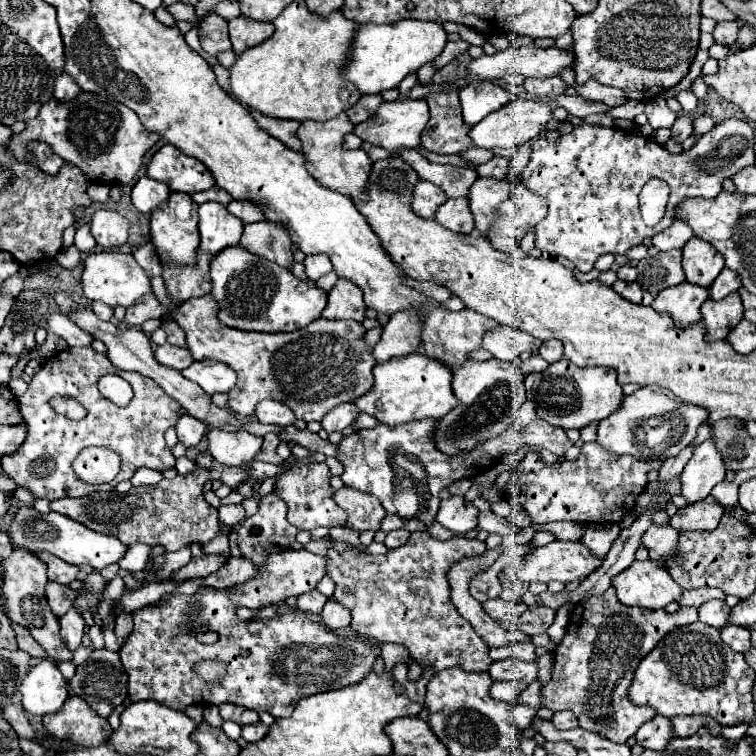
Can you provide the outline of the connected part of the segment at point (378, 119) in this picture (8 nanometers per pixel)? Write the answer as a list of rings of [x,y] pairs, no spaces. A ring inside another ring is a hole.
[[[395,100],[395,102],[383,102],[375,114],[371,114],[365,122],[357,124],[353,128],[353,134],[357,134],[363,142],[369,142],[373,146],[385,148],[389,154],[399,154],[401,150],[415,150],[421,144],[421,132],[423,126],[429,122],[429,108],[425,100]]]

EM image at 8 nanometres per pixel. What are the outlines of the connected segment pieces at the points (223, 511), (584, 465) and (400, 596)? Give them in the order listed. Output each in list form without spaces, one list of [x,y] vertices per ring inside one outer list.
[[[227,504],[227,506],[219,506],[219,520],[227,526],[235,526],[245,518],[245,508],[241,504]]]
[[[597,442],[583,444],[577,460],[563,460],[551,466],[547,466],[537,452],[527,452],[515,468],[521,486],[517,502],[531,516],[533,524],[555,520],[617,524],[633,510],[637,496],[647,486],[647,474],[653,468],[659,468],[659,462],[615,458],[615,454],[607,454]]]
[[[421,530],[411,532],[411,540],[405,546],[379,556],[355,550],[339,554],[331,548],[331,544],[327,548],[327,576],[331,576],[337,584],[333,596],[351,610],[351,626],[377,640],[407,646],[415,662],[423,668],[423,674],[416,682],[408,680],[408,667],[404,663],[397,663],[392,669],[395,680],[407,690],[411,700],[423,704],[427,682],[445,668],[457,666],[467,672],[489,670],[493,662],[489,646],[449,600],[447,582],[449,566],[465,556],[485,554],[485,542],[461,536],[439,542],[429,534],[429,530]]]

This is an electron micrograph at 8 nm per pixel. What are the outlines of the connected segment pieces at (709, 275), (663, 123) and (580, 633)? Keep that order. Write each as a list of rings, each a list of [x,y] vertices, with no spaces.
[[[691,238],[683,248],[683,270],[687,282],[711,288],[713,280],[723,270],[723,256],[705,240]]]
[[[663,96],[653,98],[651,102],[647,102],[647,104],[645,104],[645,114],[647,114],[649,124],[653,126],[653,130],[671,128],[673,122],[677,120],[677,114],[671,112],[671,110],[663,104]]]
[[[609,588],[607,592],[599,596],[587,596],[581,602],[573,606],[571,620],[567,626],[567,634],[563,642],[555,650],[555,670],[553,678],[547,682],[547,686],[541,688],[541,702],[543,706],[551,708],[553,712],[559,710],[571,710],[579,718],[579,726],[587,728],[597,734],[605,734],[605,738],[613,742],[627,742],[639,730],[643,722],[649,722],[657,712],[651,707],[633,706],[629,702],[629,686],[633,682],[633,674],[643,660],[645,654],[649,654],[657,642],[667,636],[671,630],[697,622],[697,610],[695,608],[679,608],[675,614],[669,614],[665,610],[643,610],[637,606],[623,606],[617,596],[615,588]]]

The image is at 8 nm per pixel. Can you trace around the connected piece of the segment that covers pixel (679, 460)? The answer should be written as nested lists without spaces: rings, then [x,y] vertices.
[[[689,444],[679,456],[675,456],[675,458],[669,458],[669,460],[665,460],[663,462],[663,466],[661,466],[661,470],[659,470],[659,478],[661,480],[669,480],[669,478],[675,478],[675,476],[679,476],[681,472],[683,472],[683,466],[685,466],[685,462],[693,456],[693,444]]]

